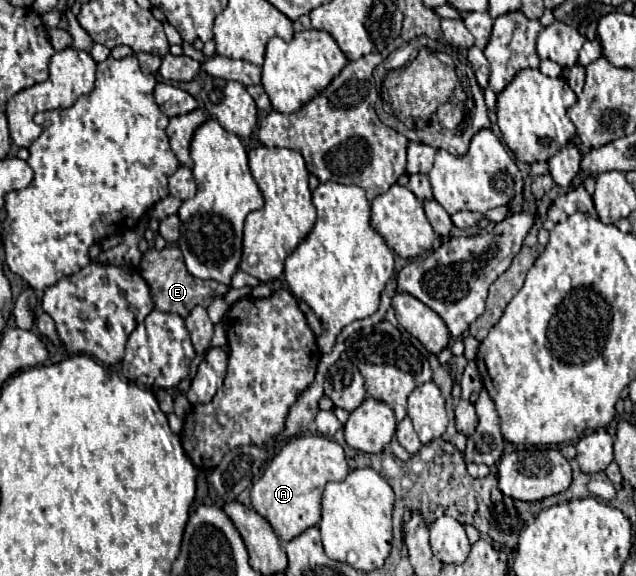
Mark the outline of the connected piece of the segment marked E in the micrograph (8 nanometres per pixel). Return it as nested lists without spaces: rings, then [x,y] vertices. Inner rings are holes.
[[[166,245],[162,251],[148,249],[142,255],[138,271],[150,285],[150,293],[156,303],[156,309],[166,311],[166,313],[176,313],[180,317],[186,317],[196,305],[208,307],[212,303],[212,299],[224,297],[228,293],[228,287],[224,283],[216,283],[212,279],[204,281],[204,279],[196,279],[194,275],[190,275],[184,265],[184,255],[176,245]]]

